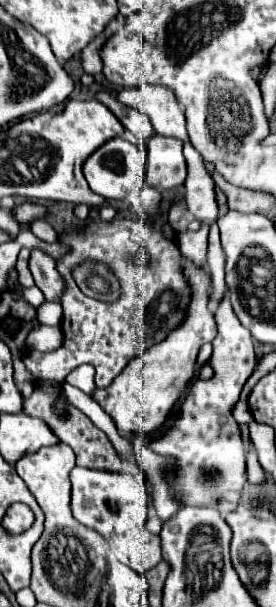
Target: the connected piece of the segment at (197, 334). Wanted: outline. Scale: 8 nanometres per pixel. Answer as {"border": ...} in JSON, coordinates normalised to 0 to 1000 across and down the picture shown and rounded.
{"border":[[[667,428],[667,448],[696,471],[696,498],[681,507],[674,534],[659,530],[652,544],[630,544],[601,563],[551,570],[507,583],[457,610],[370,643],[341,643],[333,656],[370,669],[370,675],[413,692],[435,712],[543,718],[572,712],[594,695],[623,685],[630,669],[667,652],[681,633],[710,623],[710,586],[732,567],[768,563],[783,557],[783,530],[775,517],[754,511],[754,468],[761,458],[739,445],[717,445],[688,428]]]}

